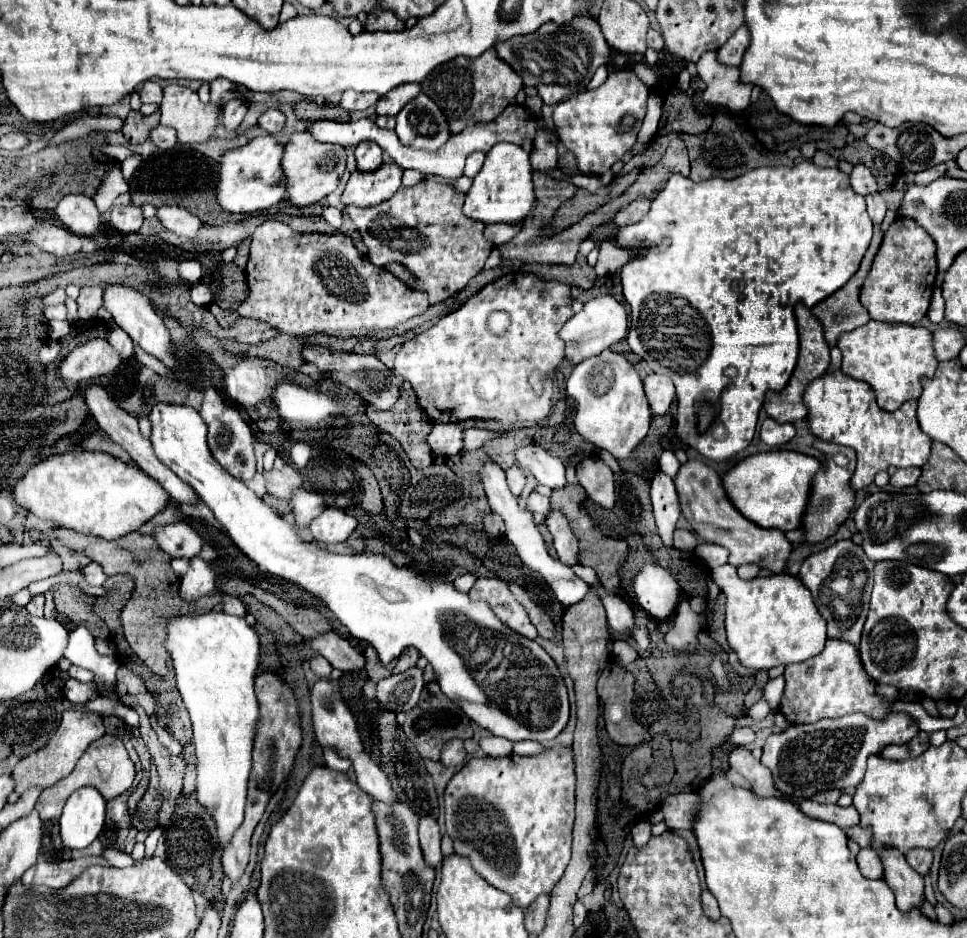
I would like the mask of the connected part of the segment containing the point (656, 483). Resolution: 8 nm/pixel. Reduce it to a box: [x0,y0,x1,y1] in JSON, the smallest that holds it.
[651,470,681,546]

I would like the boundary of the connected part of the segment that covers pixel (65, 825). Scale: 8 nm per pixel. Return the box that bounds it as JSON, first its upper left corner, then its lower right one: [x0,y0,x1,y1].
[59,788,105,850]

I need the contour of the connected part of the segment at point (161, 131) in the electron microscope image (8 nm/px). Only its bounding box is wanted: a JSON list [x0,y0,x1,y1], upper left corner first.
[151,126,179,150]

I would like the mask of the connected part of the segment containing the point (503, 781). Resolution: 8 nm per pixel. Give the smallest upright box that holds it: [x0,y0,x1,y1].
[445,746,575,908]

